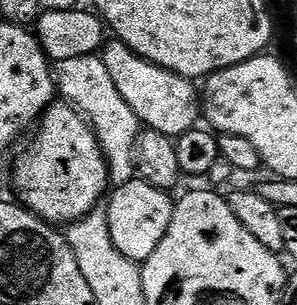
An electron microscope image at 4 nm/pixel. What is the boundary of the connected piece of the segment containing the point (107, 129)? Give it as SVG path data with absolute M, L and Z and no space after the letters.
M90 53L77 59L61 59L54 62L53 72L58 96L64 102L74 105L87 118L87 124L95 130L95 138L99 140L107 160L110 184L118 187L136 180L141 126L137 115L133 115L133 107L121 99L121 91L117 91L102 56Z

